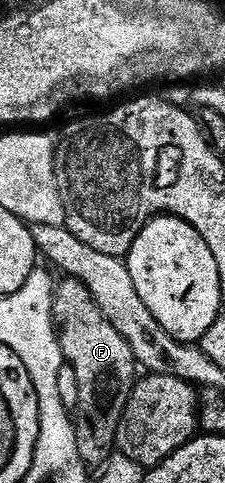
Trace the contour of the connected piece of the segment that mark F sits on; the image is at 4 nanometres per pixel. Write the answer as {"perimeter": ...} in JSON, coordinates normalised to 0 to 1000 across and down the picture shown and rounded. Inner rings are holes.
{"perimeter":[[[284,573],[271,584],[231,609],[231,660],[249,667],[289,749],[347,783],[347,834],[329,849],[347,942],[382,967],[462,967],[520,936],[524,876],[613,787],[604,737],[578,727],[578,710],[524,694],[507,669],[453,652],[360,582]]]}

